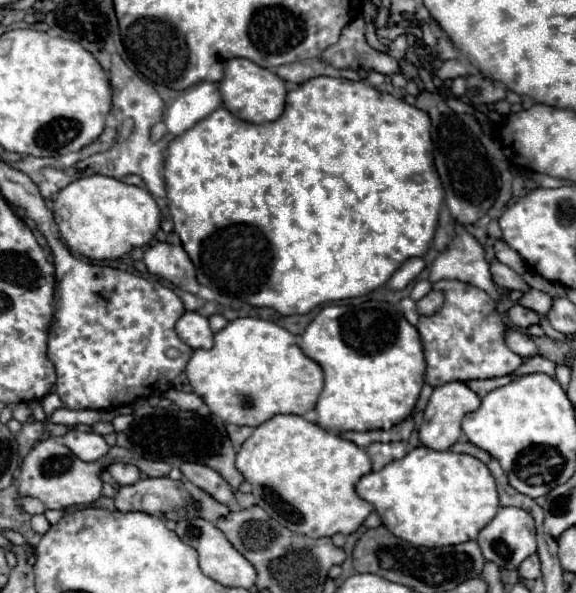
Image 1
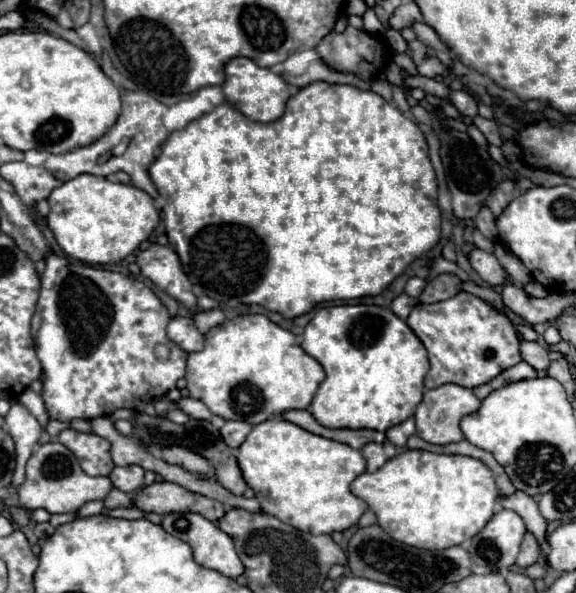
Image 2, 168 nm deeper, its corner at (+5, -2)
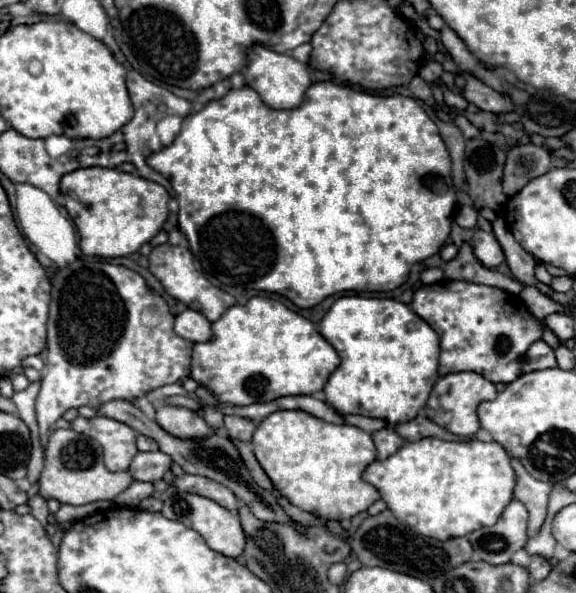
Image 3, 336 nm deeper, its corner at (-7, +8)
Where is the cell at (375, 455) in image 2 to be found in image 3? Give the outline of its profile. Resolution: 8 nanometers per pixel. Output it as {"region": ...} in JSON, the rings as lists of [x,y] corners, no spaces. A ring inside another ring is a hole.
{"region":[[[384,427],[384,429],[380,429],[380,431],[374,431],[374,433],[372,433],[372,439],[374,439],[374,443],[376,443],[378,459],[390,457],[392,453],[396,453],[396,451],[404,445],[404,439],[402,439],[396,431],[392,431],[392,429],[388,429],[388,427]]]}

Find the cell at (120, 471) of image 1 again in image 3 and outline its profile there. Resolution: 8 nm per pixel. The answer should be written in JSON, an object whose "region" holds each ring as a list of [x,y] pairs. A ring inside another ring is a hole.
{"region":[[[162,451],[152,453],[138,453],[130,463],[130,473],[138,481],[150,481],[156,483],[164,477],[164,473],[172,467],[172,457],[168,457]]]}

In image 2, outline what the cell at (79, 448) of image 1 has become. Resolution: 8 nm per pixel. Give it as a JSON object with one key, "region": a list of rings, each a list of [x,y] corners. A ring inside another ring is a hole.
{"region":[[[66,429],[58,435],[58,441],[64,443],[76,455],[76,459],[80,459],[80,467],[88,475],[108,475],[114,469],[110,443],[104,437]]]}

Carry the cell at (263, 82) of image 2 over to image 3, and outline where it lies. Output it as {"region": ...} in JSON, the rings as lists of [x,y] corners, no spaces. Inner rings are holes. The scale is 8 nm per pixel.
{"region":[[[254,45],[248,51],[248,67],[246,67],[246,83],[258,91],[262,101],[272,109],[294,109],[302,103],[306,89],[312,85],[310,67],[306,63],[296,61],[290,55],[282,55],[266,49],[264,45]]]}

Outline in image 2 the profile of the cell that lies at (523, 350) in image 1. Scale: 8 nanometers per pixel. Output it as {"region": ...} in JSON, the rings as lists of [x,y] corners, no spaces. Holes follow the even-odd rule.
{"region":[[[520,341],[520,355],[536,371],[544,371],[550,365],[546,349],[542,345],[538,345],[536,341]]]}

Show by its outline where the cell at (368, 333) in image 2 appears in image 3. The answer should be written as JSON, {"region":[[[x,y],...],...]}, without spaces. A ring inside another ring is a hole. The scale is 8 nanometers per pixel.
{"region":[[[346,295],[336,299],[330,311],[324,315],[320,323],[320,333],[340,355],[338,369],[328,377],[328,383],[324,385],[326,403],[332,405],[338,413],[356,413],[366,417],[378,417],[388,423],[402,423],[412,421],[426,405],[428,395],[439,378],[440,337],[408,305],[396,299]]]}

